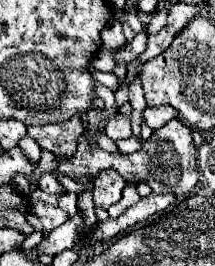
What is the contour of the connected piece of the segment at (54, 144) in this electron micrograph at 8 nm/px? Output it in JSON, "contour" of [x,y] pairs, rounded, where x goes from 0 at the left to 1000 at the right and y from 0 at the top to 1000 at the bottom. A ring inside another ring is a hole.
{"contour":[[[330,444],[321,459],[228,474],[135,474],[126,504],[172,526],[191,564],[228,564],[247,586],[340,586],[367,511],[395,504],[386,459]]]}

